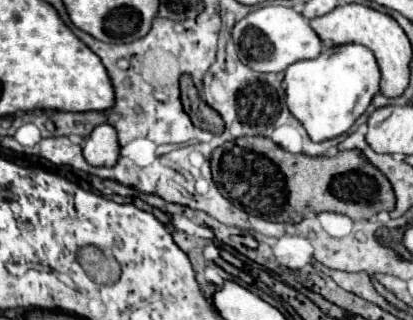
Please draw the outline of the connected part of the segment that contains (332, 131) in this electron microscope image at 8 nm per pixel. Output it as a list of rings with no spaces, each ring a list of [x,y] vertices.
[[[361,44],[327,48],[317,58],[299,60],[285,70],[289,110],[305,126],[313,142],[333,140],[349,132],[355,120],[369,108],[373,96],[379,92],[379,82],[379,64],[373,52]]]

